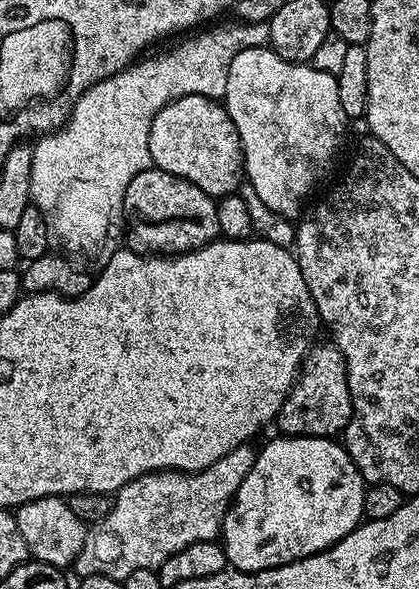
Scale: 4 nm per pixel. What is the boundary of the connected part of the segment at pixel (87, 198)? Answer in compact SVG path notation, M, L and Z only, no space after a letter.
M267 22L233 24L220 25L207 33L199 32L195 41L184 41L176 49L160 53L154 58L147 56L116 75L96 83L80 95L63 128L39 136L33 142L30 199L40 215L44 215L44 223L50 228L51 238L58 240L59 237L67 254L83 253L86 257L106 259L119 248L124 237L124 191L128 191L128 183L132 183L140 171L152 165L148 147L152 119L156 119L156 115L168 103L184 95L225 98L228 67L234 56L245 49L263 48L269 42L270 27Z

